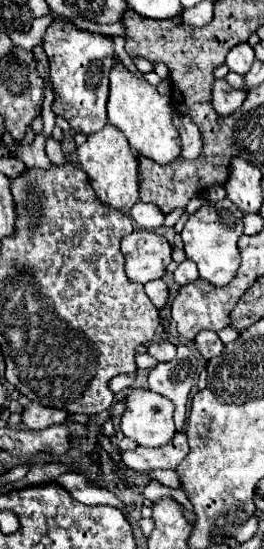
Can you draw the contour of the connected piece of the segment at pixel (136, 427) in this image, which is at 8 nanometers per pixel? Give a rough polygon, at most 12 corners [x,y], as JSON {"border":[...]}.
{"border":[[129,388],[121,432],[141,446],[173,438],[175,406]]}

